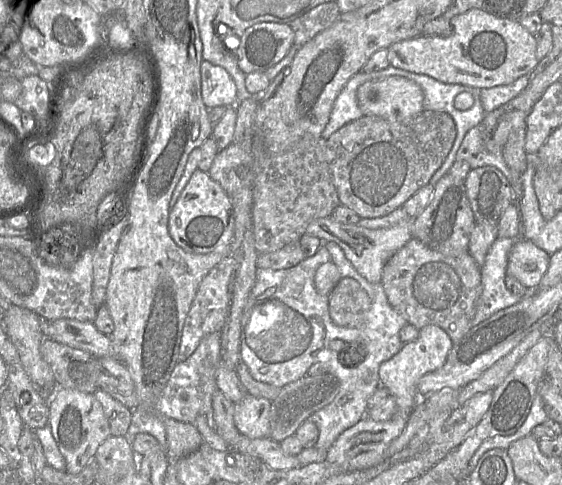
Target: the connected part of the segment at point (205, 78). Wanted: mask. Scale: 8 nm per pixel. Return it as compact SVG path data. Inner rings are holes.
M202 60L200 71L201 95L207 108L237 103L237 87L227 70Z

